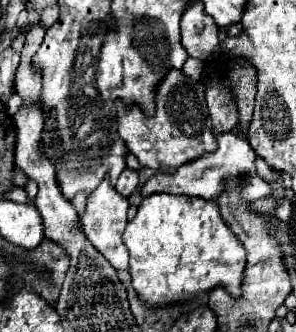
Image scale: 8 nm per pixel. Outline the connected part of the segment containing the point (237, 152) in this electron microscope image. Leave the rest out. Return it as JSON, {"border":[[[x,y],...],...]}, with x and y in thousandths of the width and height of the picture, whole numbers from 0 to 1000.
{"border":[[[757,395],[757,401],[736,407],[736,455],[696,461],[696,467],[682,467],[682,473],[642,485],[642,491],[622,491],[615,503],[595,509],[595,521],[574,521],[574,527],[534,521],[534,527],[507,533],[473,563],[473,587],[500,593],[507,581],[588,581],[588,587],[669,587],[669,593],[723,599],[723,593],[743,587],[743,575],[757,563],[757,545],[770,533],[831,527],[838,545],[831,545],[831,563],[824,563],[818,587],[831,587],[831,599],[878,599],[899,581],[912,581],[912,557],[865,527],[858,479],[865,479],[865,461],[851,455],[845,431],[824,413],[804,413],[784,395]]]}

